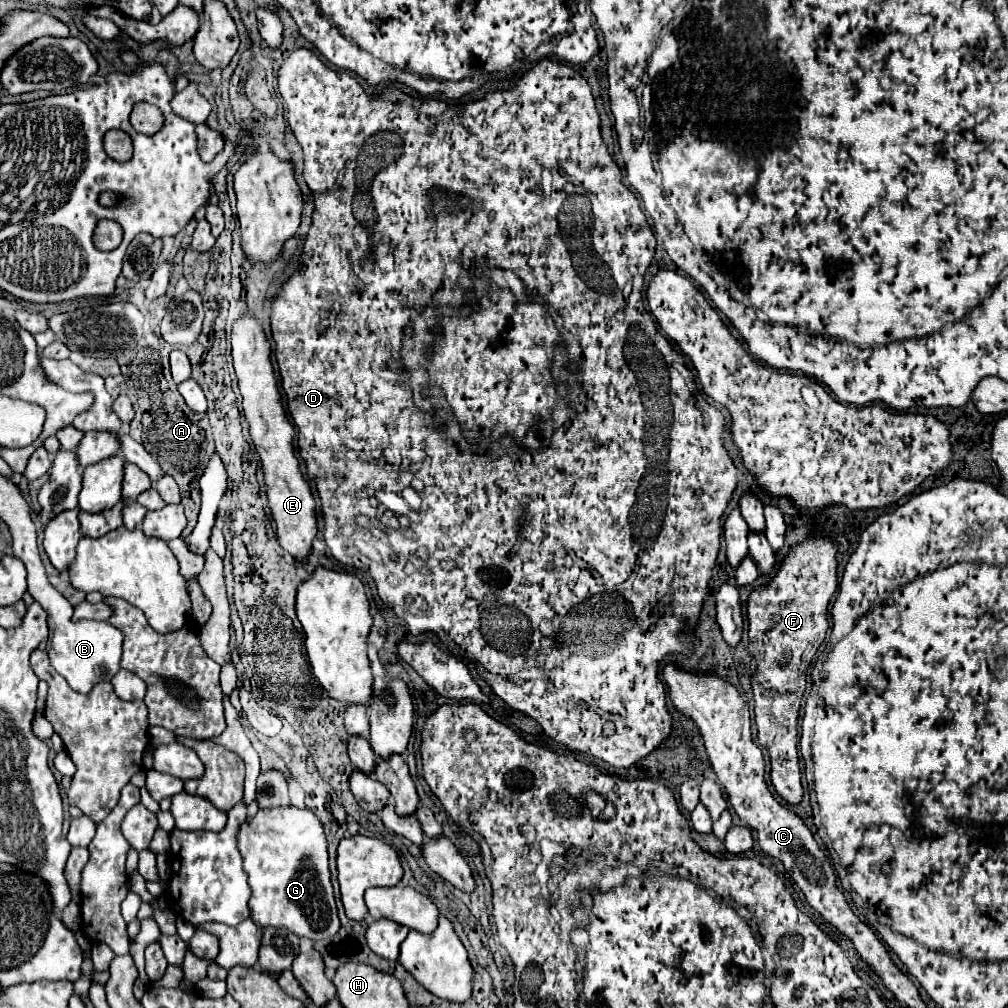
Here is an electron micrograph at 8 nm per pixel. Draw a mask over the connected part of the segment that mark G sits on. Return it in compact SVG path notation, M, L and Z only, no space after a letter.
M261 808L239 826L237 848L243 856L243 868L249 874L249 886L253 890L249 900L251 918L261 928L283 926L311 940L333 938L337 934L341 924L333 900L327 838L323 824L311 808Z

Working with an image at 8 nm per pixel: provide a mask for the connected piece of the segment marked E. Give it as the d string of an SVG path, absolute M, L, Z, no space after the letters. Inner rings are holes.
M243 314L233 324L231 348L239 390L243 398L243 410L249 420L249 432L255 442L255 450L259 454L261 468L265 474L271 516L277 524L277 538L281 548L289 552L297 564L301 564L311 554L313 540L317 536L317 506L311 494L311 486L309 482L305 482L293 452L295 430L289 424L281 404L281 394L271 366L271 346L261 324L253 314Z

